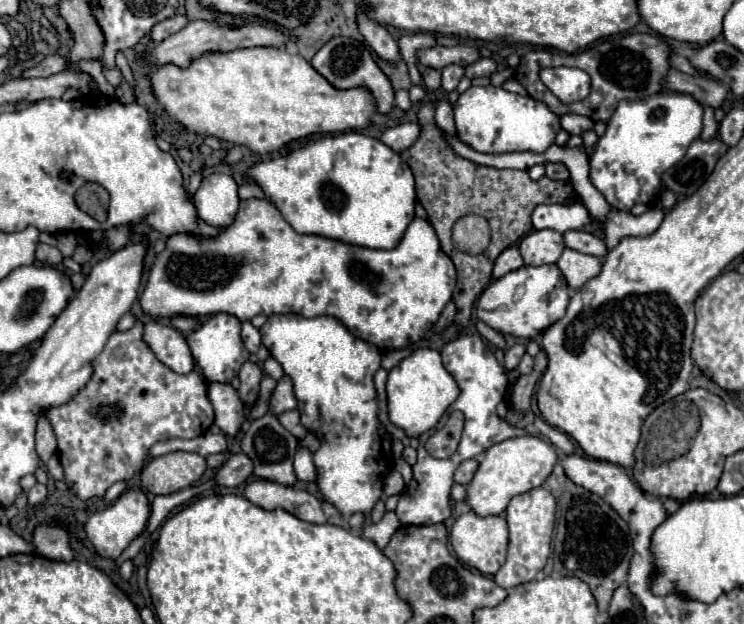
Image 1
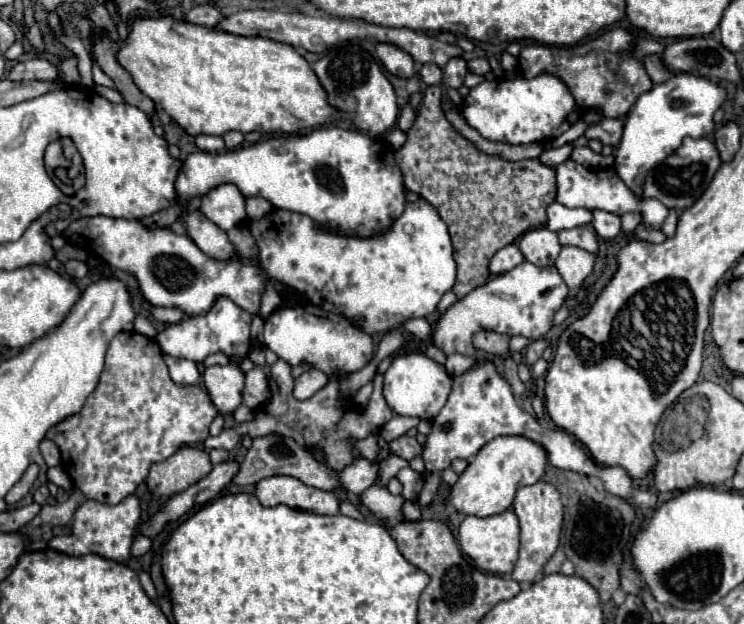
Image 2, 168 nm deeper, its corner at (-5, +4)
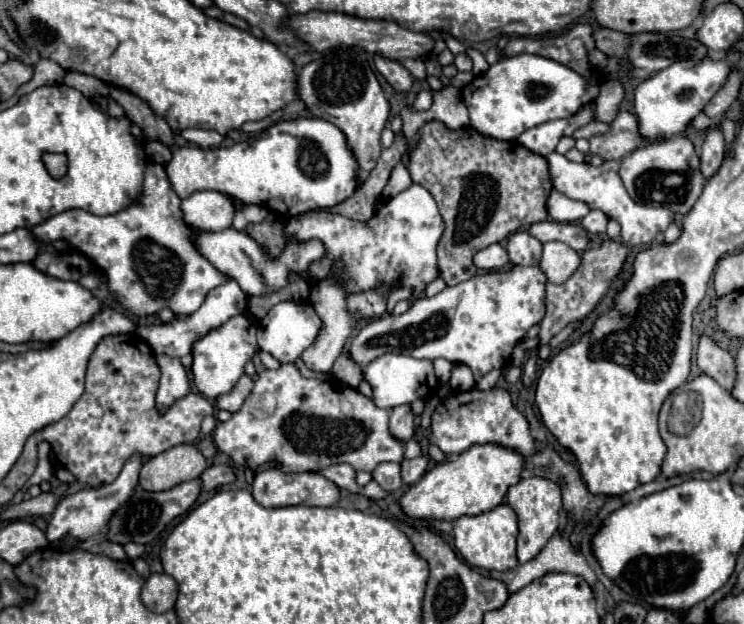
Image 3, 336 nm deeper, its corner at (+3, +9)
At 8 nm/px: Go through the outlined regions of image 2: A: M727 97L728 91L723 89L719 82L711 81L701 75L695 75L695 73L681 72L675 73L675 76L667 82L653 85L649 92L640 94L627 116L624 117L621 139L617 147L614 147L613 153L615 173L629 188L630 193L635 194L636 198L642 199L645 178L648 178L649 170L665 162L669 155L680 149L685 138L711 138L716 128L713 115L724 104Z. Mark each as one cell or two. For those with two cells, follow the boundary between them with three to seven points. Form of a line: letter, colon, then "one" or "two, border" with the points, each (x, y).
A: one

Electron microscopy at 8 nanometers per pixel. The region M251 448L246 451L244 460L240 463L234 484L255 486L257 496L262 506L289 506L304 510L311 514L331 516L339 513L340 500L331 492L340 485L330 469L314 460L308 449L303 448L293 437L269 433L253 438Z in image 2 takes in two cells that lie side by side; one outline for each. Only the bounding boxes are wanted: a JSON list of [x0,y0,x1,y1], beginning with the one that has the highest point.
[[233,433,340,491],[254,476,340,516]]

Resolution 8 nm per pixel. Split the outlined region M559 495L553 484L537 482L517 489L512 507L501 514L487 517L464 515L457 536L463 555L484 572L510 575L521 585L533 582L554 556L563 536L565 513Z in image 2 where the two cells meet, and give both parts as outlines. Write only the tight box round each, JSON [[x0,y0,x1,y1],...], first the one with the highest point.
[[510,482,565,585],[457,507,520,576]]

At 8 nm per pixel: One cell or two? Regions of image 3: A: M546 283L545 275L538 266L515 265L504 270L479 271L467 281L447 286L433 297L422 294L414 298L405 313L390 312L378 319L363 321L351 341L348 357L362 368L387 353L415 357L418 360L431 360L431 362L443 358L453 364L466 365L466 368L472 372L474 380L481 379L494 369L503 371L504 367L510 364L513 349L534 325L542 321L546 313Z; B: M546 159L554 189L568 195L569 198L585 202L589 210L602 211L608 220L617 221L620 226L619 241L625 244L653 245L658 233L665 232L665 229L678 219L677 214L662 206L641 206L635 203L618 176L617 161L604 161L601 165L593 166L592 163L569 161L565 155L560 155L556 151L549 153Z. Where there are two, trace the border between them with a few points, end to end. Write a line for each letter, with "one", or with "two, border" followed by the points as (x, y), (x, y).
A: one
B: one

